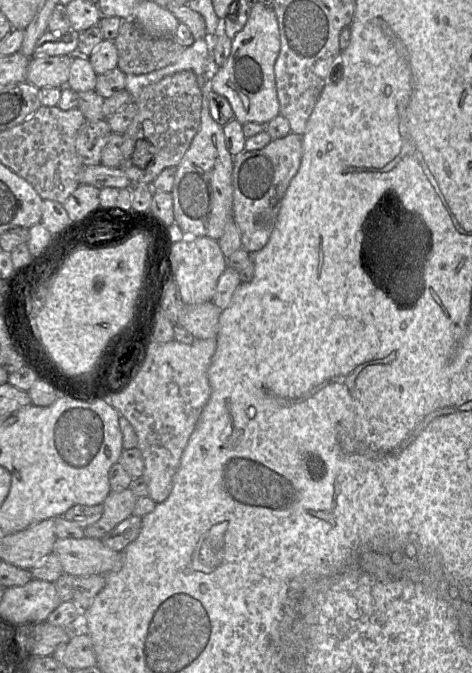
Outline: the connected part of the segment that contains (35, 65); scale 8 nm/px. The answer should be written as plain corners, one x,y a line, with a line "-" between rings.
73,55
32,57
27,67
26,81
38,88
67,85

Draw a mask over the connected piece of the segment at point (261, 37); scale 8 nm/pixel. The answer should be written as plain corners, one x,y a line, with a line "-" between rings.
257,2
241,31
232,39
231,52
211,79
211,88
225,97
241,124
256,122
268,124
280,114
274,74
274,65
280,51
279,25
275,12

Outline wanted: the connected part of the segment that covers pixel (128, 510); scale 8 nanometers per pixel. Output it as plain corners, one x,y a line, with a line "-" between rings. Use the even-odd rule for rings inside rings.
129,488
120,492
111,491
103,501
103,514
100,519
84,528
85,537
102,539
133,514
137,499

